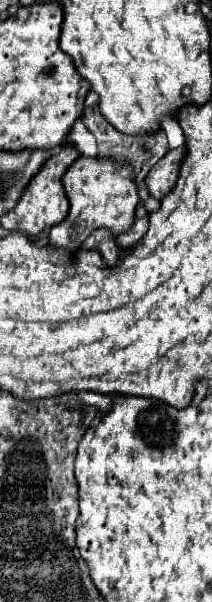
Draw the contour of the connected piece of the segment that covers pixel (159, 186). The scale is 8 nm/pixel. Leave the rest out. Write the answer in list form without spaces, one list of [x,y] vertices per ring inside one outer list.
[[[181,146],[181,148],[175,148],[175,150],[169,150],[153,168],[151,172],[147,174],[145,178],[145,184],[149,188],[149,194],[157,200],[161,200],[167,192],[171,192],[177,184],[177,178],[179,178],[179,168],[183,164],[183,156],[187,154],[187,148]]]

